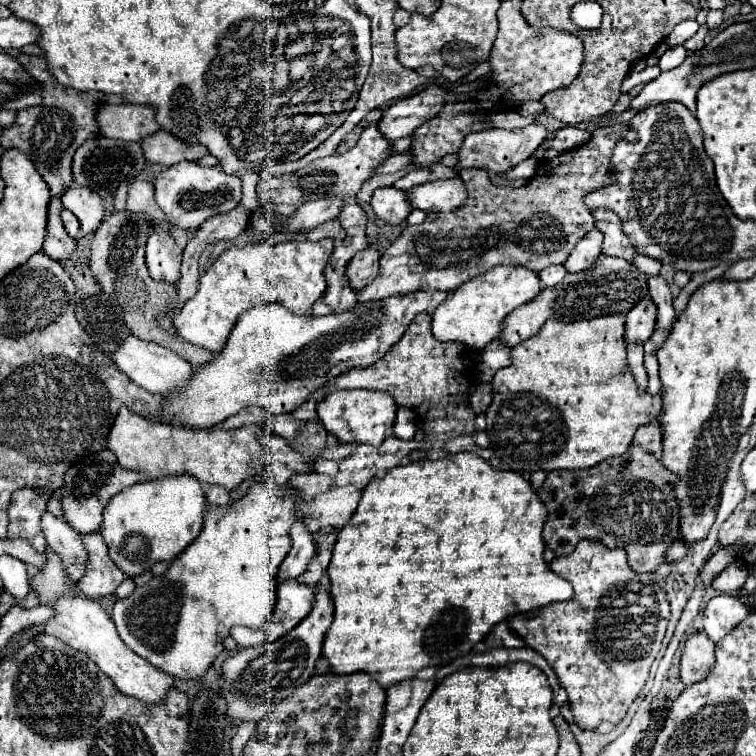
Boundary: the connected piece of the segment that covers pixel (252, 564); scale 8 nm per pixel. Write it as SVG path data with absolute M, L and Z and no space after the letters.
M270 479L270 481L266 481L266 483L254 483L254 485L250 487L250 491L248 491L244 497L240 497L238 501L232 501L232 503L226 505L226 507L208 505L208 507L206 507L206 513L204 513L204 527L202 527L202 533L170 563L170 569L166 571L166 575L162 575L160 581L158 581L158 577L154 577L152 581L148 581L148 585L136 587L134 593L132 593L130 597L118 599L118 601L114 603L112 621L114 621L114 625L116 625L116 631L118 631L120 639L122 639L134 653L138 653L138 655L144 657L148 663L152 663L154 667L162 669L162 671L168 673L168 675L174 675L174 677L180 677L180 679L202 677L202 675L206 673L206 669L212 665L212 661L216 659L216 655L222 651L222 639L230 633L230 629L232 629L234 625L260 627L260 625L266 621L266 617L268 617L268 613L270 613L270 609L272 609L272 605L274 605L274 601L276 601L276 583L274 583L274 579L276 579L278 567L280 567L280 563L284 561L284 557L288 555L290 545L292 545L290 527L292 527L294 521L298 519L300 511L302 511L300 489L292 489L288 483L286 483L286 485L278 485L274 479Z

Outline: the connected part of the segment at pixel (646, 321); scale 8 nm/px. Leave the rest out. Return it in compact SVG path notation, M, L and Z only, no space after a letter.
M646 297L626 315L626 345L644 345L656 327L656 305Z

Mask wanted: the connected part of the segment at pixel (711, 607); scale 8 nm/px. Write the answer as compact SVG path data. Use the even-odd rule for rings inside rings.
M730 595L712 597L704 609L704 631L712 641L720 641L748 613L750 613L748 607L738 597L730 597Z

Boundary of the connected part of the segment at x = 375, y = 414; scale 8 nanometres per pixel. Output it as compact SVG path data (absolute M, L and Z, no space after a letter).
M336 389L318 403L318 419L326 427L326 431L338 437L342 443L368 443L380 447L386 435L392 429L396 417L396 403L384 391L368 391L368 389Z

